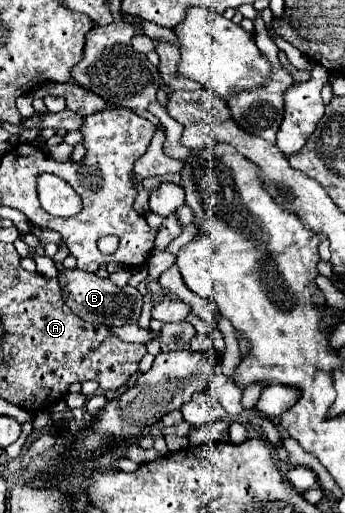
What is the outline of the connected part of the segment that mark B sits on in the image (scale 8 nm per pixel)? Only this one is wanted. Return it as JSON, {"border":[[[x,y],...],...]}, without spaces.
{"border":[[[63,270],[59,272],[59,284],[63,288],[63,298],[67,306],[87,322],[101,322],[105,326],[125,326],[135,324],[141,316],[143,296],[133,286],[115,286],[109,278],[99,278],[97,274],[85,270]]]}

